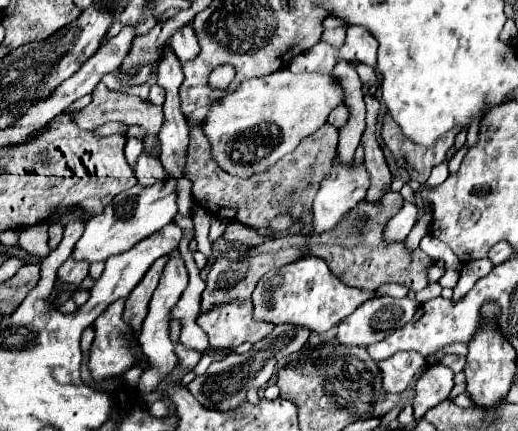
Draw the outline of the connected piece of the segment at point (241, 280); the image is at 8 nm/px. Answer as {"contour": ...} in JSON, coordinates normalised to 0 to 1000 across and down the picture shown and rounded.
{"contour":[[[745,445],[730,473],[714,473],[710,464],[699,464],[680,492],[672,492],[672,501],[683,497],[707,497],[707,529],[703,543],[676,543],[676,515],[656,510],[656,520],[649,529],[641,529],[641,538],[625,538],[625,543],[587,543],[587,538],[571,538],[560,548],[544,548],[521,561],[510,561],[502,571],[486,571],[475,580],[456,580],[456,575],[436,575],[432,585],[425,585],[425,594],[409,608],[405,631],[398,640],[398,673],[390,677],[390,715],[386,724],[402,724],[413,710],[425,705],[440,705],[448,696],[483,696],[486,677],[498,659],[498,650],[510,640],[510,631],[544,622],[548,613],[571,608],[579,603],[579,594],[602,589],[602,594],[622,594],[633,613],[633,622],[653,640],[653,650],[664,650],[664,659],[680,664],[680,668],[707,668],[707,673],[726,673],[734,659],[749,659],[749,654],[764,654],[764,659],[784,659],[788,668],[795,668],[795,677],[815,673],[826,650],[822,650],[822,617],[834,613],[834,603],[815,585],[803,580],[795,589],[784,585],[776,561],[764,566],[745,566],[737,557],[737,524],[749,515],[749,506],[757,506],[772,483],[776,483],[776,455],[768,445]]]}

